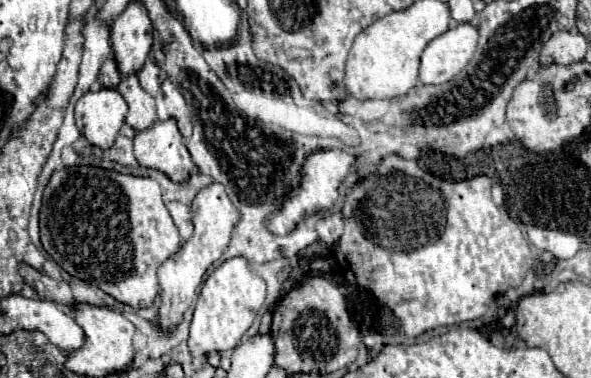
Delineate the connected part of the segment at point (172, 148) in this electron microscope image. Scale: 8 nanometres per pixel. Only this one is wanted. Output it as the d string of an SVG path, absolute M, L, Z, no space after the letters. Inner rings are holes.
M169 119L165 123L157 121L153 127L137 133L135 135L135 157L137 157L139 165L157 169L157 171L165 173L171 181L179 183L179 185L187 183L191 175L196 172L196 167L189 151L183 143L183 137L181 137L181 133L177 129L175 119Z

